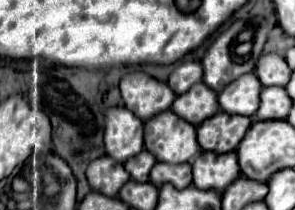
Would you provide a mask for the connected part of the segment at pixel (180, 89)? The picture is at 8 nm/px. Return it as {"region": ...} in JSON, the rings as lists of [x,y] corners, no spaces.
{"region":[[[198,62],[180,64],[168,78],[168,86],[176,96],[188,92],[188,88],[192,88],[192,84],[198,82],[202,82],[202,66]]]}

